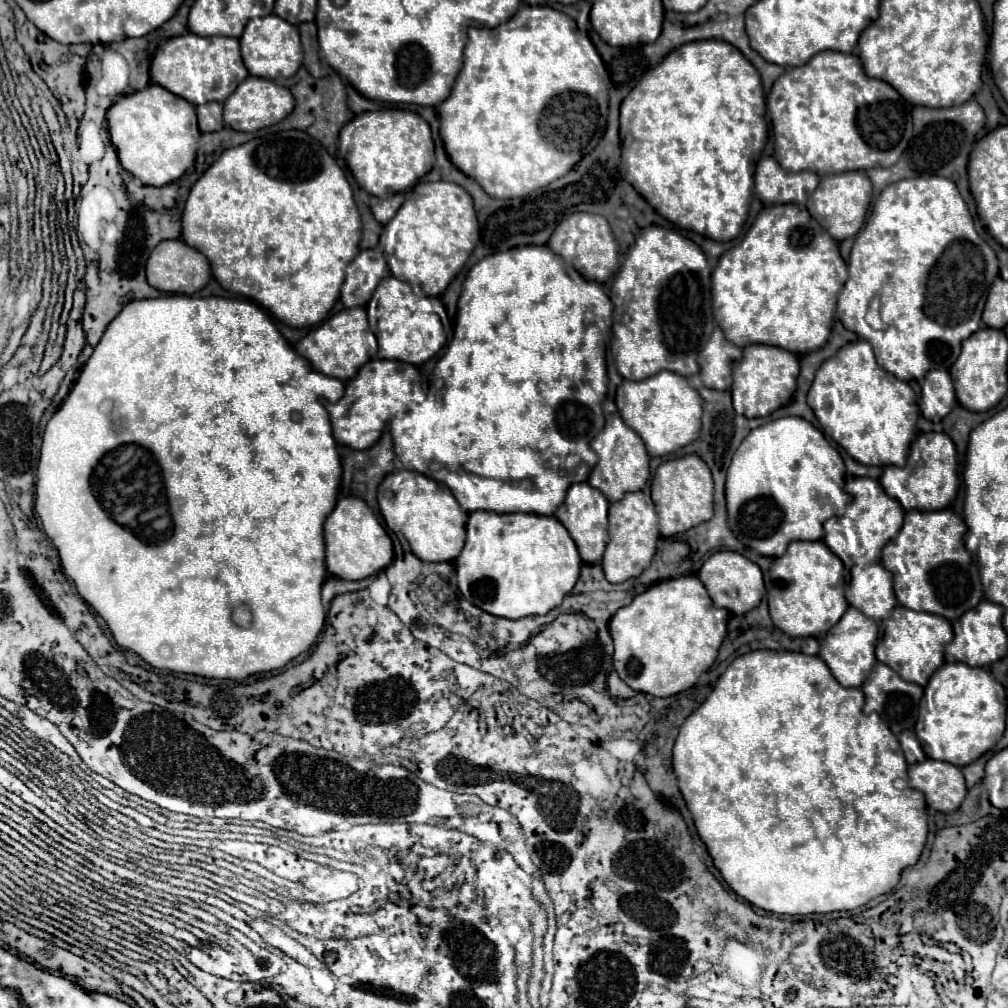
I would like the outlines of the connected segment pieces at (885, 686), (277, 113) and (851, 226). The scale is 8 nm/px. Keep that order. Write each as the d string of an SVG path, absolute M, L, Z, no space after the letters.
M877 663L873 667L873 671L869 673L867 681L863 683L863 693L865 693L865 713L879 713L881 719L889 725L889 729L899 735L905 729L913 729L917 723L917 713L919 713L919 701L923 697L923 687L915 685L915 683L907 683L899 677L899 673L895 673L889 665Z
M249 75L243 83L237 85L235 93L227 97L223 119L235 131L257 131L283 121L293 111L293 105L295 105L295 99L287 87L281 87L269 79Z
M847 171L821 177L819 187L807 201L807 209L811 217L815 217L815 221L819 221L819 225L823 225L833 239L843 241L847 237L853 237L861 229L867 217L869 203L871 203L871 181L865 175L865 171Z

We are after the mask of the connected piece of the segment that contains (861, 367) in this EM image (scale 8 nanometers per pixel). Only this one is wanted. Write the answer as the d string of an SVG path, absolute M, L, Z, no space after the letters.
M867 341L845 345L815 373L807 395L823 431L863 465L905 465L919 407L915 391L895 375L881 369Z

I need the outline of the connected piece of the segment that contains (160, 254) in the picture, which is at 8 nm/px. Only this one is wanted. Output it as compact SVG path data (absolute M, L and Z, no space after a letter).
M171 239L171 241L161 241L149 261L147 261L147 281L151 287L165 291L165 293L183 293L183 295L193 295L199 289L203 289L207 285L207 281L211 279L211 269L209 269L209 261L203 253L199 253L197 249L189 247L185 241L181 239Z

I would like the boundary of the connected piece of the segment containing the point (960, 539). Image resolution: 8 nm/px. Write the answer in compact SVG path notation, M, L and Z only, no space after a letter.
M952 510L907 511L901 531L883 547L883 567L893 573L895 595L913 611L927 611L949 621L959 619L983 599L983 585L973 571L971 553L965 549L967 525Z

